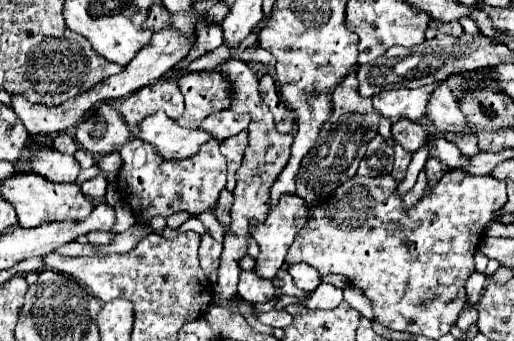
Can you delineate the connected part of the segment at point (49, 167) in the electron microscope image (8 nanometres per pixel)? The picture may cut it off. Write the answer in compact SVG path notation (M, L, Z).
M41 150L41 154L33 154L29 162L33 166L33 172L61 184L75 184L81 170L79 162L73 156L57 154L55 150Z

